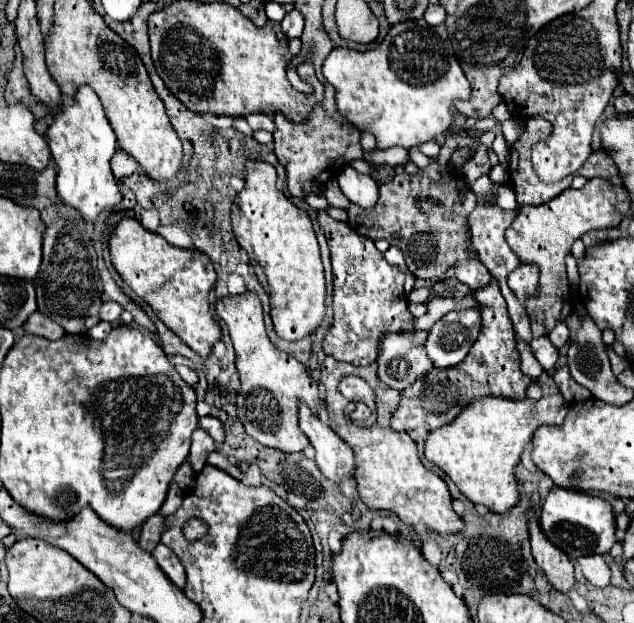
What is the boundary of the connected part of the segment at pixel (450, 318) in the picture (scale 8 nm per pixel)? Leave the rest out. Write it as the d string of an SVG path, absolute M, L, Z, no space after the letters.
M477 309L451 311L433 325L427 339L427 355L435 367L453 367L465 359L481 331Z

